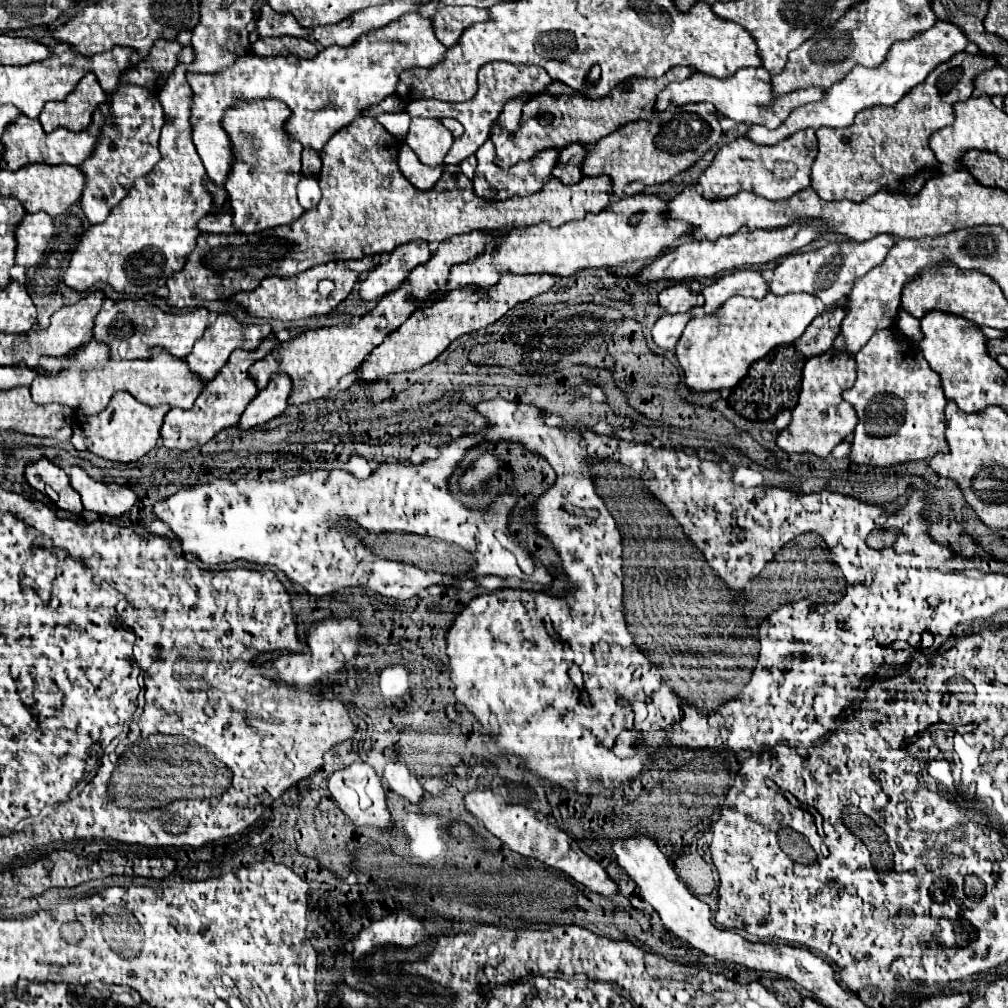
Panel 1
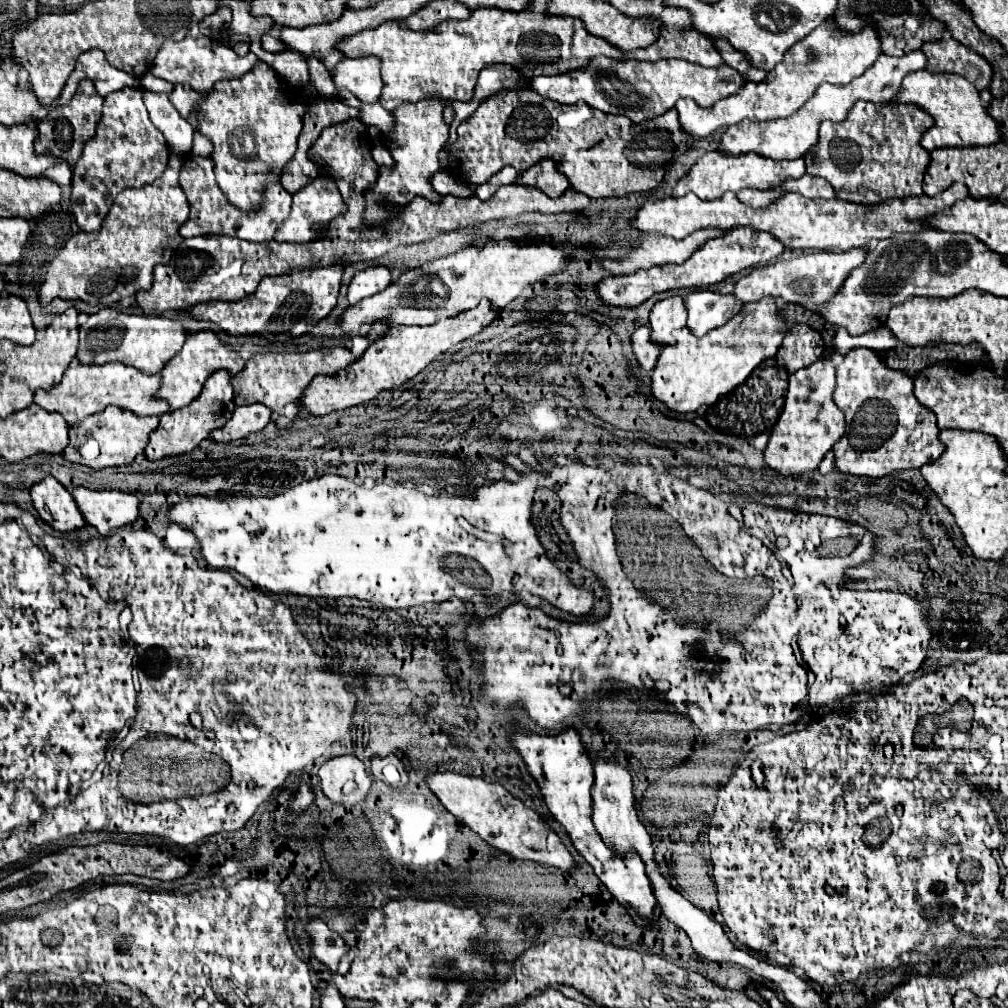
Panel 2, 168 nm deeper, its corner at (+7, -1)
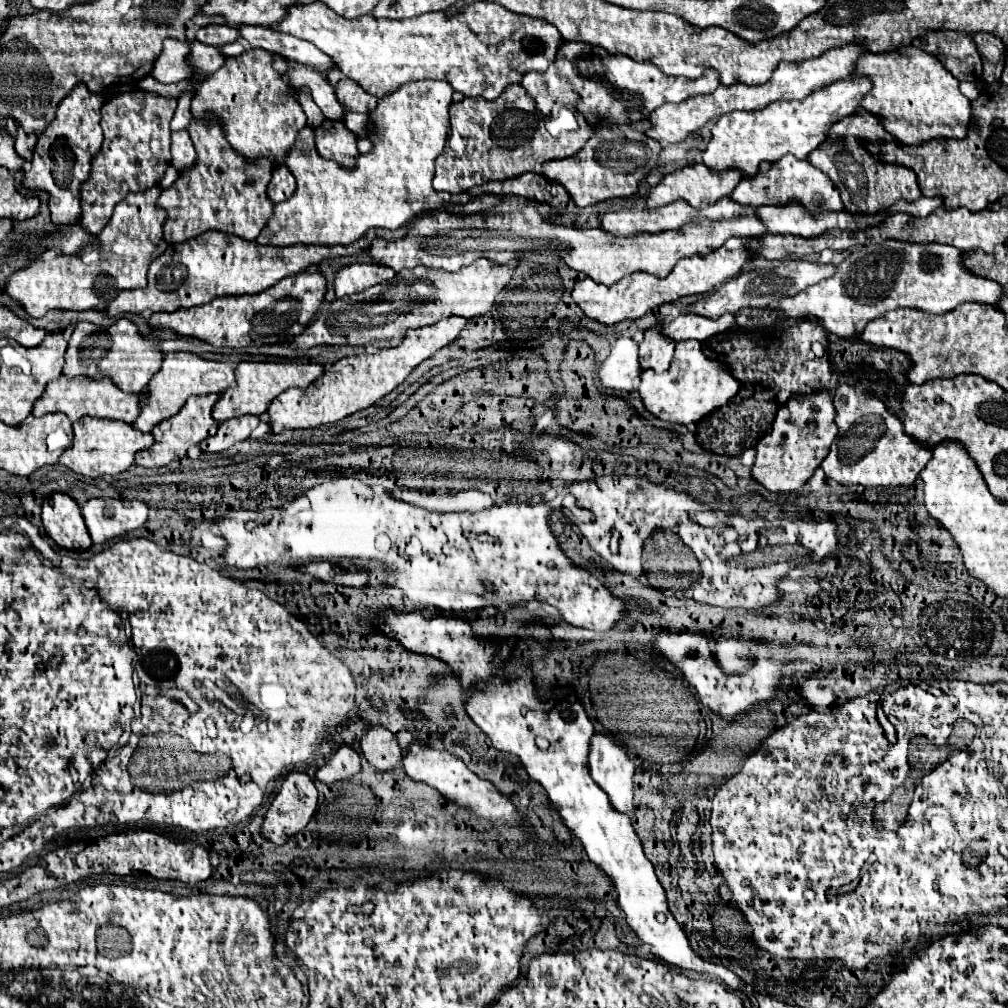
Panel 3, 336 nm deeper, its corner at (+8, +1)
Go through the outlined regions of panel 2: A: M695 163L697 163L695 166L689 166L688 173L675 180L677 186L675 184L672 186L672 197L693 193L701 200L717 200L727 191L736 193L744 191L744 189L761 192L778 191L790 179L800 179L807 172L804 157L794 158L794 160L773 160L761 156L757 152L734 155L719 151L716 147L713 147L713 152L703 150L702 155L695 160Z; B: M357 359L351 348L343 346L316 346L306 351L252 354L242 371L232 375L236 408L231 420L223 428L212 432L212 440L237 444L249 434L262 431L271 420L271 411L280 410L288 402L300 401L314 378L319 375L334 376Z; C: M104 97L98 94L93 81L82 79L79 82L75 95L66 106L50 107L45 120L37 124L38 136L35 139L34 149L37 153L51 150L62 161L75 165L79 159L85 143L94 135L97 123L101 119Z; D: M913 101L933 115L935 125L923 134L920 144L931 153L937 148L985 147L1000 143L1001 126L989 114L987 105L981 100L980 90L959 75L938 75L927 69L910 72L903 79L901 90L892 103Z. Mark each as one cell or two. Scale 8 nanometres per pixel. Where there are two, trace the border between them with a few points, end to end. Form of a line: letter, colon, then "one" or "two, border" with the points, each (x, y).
A: one
B: two, border (236, 406), (253, 402), (264, 402), (272, 410)
C: one
D: one

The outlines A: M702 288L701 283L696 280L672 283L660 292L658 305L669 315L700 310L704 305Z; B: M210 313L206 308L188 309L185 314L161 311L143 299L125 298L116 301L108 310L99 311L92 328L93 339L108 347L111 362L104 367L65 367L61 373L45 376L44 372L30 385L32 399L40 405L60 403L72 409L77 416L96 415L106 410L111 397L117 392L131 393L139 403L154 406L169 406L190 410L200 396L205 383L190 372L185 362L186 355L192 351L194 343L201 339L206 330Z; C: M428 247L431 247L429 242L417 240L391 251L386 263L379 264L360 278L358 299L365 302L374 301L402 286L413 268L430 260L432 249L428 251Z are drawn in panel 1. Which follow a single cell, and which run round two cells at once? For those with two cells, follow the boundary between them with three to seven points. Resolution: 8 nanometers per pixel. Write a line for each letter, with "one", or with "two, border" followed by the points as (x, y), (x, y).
A: one
B: two, border (184, 359), (174, 356), (159, 347), (155, 348), (147, 359), (125, 358), (111, 360)
C: one

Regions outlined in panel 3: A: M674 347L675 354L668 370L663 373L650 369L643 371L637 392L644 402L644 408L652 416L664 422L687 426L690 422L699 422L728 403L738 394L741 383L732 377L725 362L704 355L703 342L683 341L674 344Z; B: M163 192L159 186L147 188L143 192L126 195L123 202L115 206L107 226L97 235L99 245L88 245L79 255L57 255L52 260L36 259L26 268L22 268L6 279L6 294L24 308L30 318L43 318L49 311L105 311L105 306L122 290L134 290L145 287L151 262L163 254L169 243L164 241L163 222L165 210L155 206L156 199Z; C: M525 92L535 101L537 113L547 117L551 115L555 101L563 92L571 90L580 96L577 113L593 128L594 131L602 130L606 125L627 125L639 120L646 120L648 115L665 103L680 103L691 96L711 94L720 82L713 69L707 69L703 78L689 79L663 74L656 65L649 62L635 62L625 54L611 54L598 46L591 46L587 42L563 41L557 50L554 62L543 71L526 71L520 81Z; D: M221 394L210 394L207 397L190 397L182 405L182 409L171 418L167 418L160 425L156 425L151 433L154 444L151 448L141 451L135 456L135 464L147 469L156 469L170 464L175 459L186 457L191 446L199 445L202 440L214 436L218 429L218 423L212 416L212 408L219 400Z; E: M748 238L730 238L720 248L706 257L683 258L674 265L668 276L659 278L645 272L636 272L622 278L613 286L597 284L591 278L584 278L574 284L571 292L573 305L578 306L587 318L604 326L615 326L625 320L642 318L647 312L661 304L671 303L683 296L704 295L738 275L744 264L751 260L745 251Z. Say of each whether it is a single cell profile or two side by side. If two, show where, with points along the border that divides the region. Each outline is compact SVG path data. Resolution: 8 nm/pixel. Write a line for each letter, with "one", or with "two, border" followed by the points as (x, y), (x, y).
A: one
B: one
C: one
D: one
E: one

